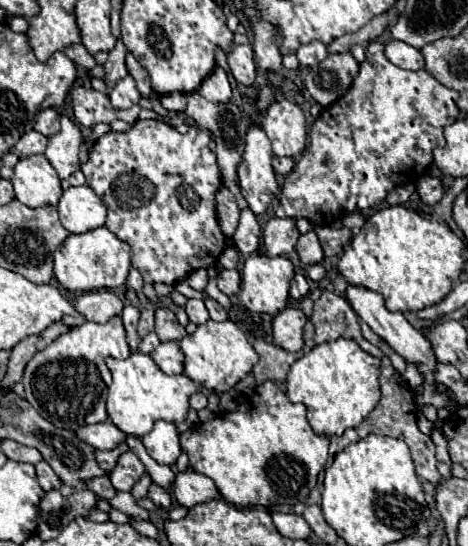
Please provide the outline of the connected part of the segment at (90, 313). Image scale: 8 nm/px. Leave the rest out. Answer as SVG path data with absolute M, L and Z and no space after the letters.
M92 290L76 298L76 310L90 322L108 322L122 312L122 300L108 290Z

